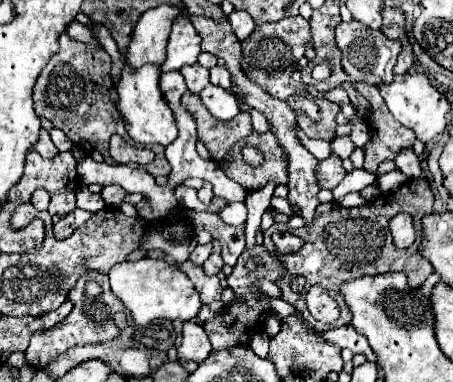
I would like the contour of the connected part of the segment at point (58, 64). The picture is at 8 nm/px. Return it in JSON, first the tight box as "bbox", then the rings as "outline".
{"bbox":[34,34,136,164],"outline":[[[60,34],[60,50],[50,58],[50,62],[36,80],[34,110],[38,116],[48,118],[54,124],[54,128],[64,130],[74,144],[78,144],[90,154],[98,150],[104,154],[104,160],[108,164],[114,164],[114,160],[108,154],[110,136],[120,134],[126,142],[134,146],[136,142],[128,136],[124,120],[116,110],[118,94],[110,78],[110,68],[112,58],[106,54],[102,46],[84,44],[70,38],[68,34]]]}

